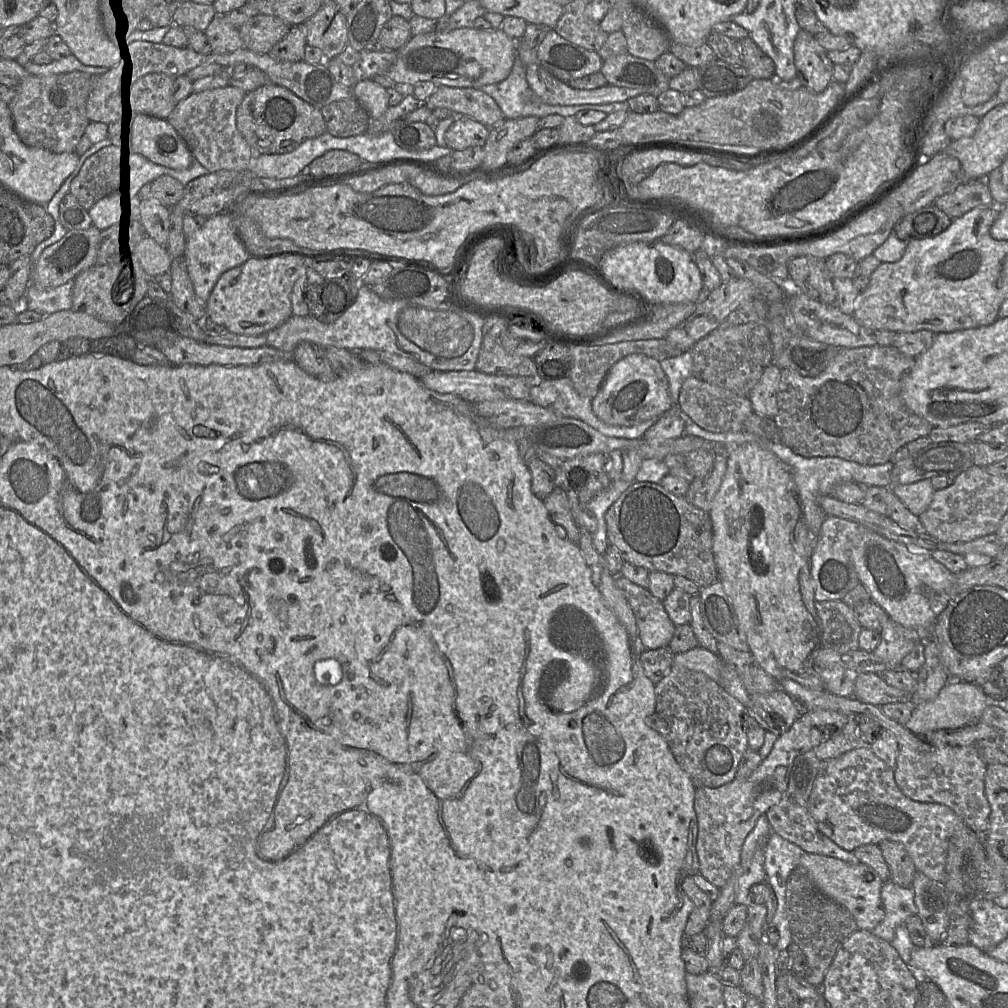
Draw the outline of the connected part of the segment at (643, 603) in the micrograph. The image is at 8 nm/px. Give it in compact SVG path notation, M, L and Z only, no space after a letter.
M622 575L615 576L615 584L634 613L640 648L653 650L668 646L676 626L670 620L663 601Z

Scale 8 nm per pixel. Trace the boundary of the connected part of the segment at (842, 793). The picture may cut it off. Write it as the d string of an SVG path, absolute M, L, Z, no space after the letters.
M861 744L842 755L821 763L808 800L809 813L821 834L847 851L876 844L884 840L901 843L912 860L916 871L944 884L946 858L951 837L966 824L947 806L937 803L916 802L906 797L897 786L894 770L879 759L870 747Z

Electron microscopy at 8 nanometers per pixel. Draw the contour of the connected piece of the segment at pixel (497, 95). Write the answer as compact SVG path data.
M518 40L516 42L516 58L508 77L502 82L486 85L481 88L483 92L493 98L506 119L518 119L528 116L535 116L540 119L550 114L558 114L566 118L568 116L573 116L579 111L583 110L598 110L608 115L618 110L629 110L627 102L616 102L602 105L548 105L542 102L540 98L530 89L526 80L525 68L532 63L539 63L537 58L537 48L524 48L522 45L520 45L520 40Z

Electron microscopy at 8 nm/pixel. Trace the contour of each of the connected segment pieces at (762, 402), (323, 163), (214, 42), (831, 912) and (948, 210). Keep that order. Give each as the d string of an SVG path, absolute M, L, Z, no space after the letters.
M774 364L766 367L761 379L748 395L754 412L759 415L774 418L778 413L777 393L780 383L780 370Z
M329 150L314 159L301 173L315 176L331 176L354 170L363 166L363 160L356 154L345 150Z
M216 15L205 30L205 34L213 53L228 54L243 47L239 28L226 21L224 15Z
M802 866L796 867L787 880L785 911L792 942L801 948L807 960L805 979L821 990L825 974L836 952L858 929L855 919L849 910L824 895Z
M986 180L966 181L954 191L938 197L933 203L952 219L959 218L974 208L993 204Z

